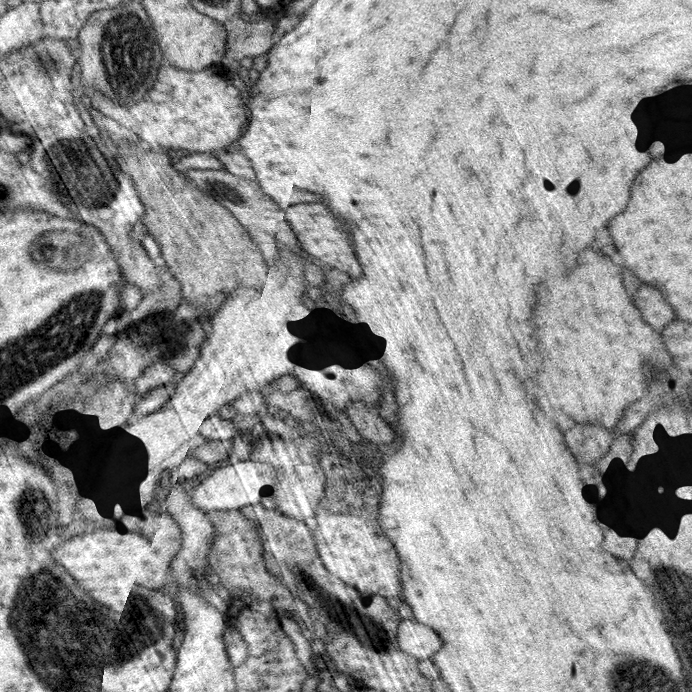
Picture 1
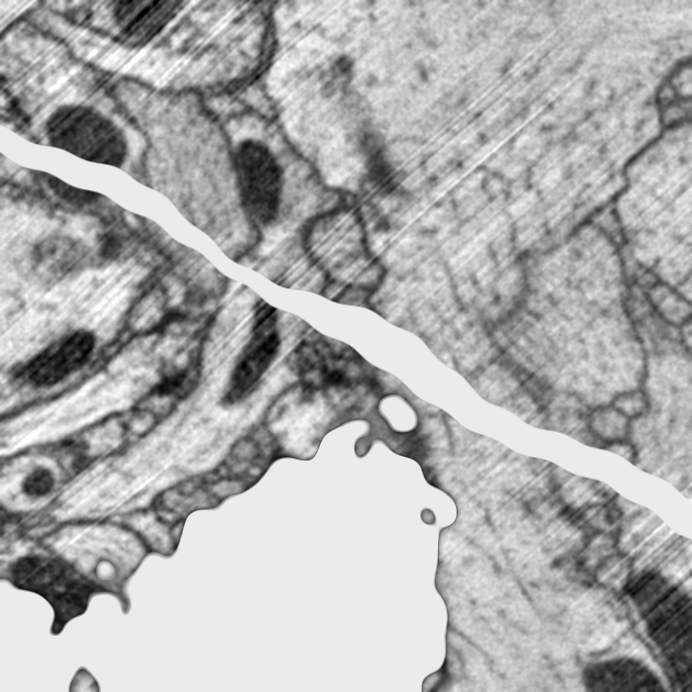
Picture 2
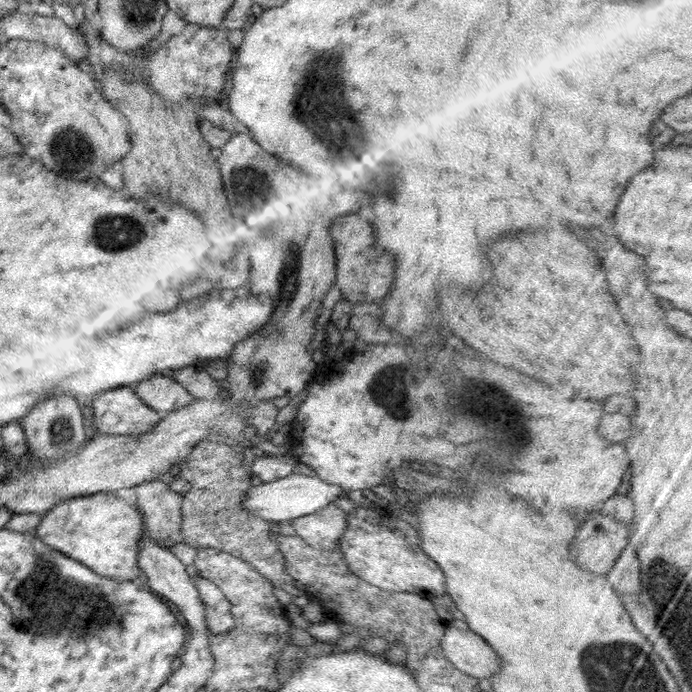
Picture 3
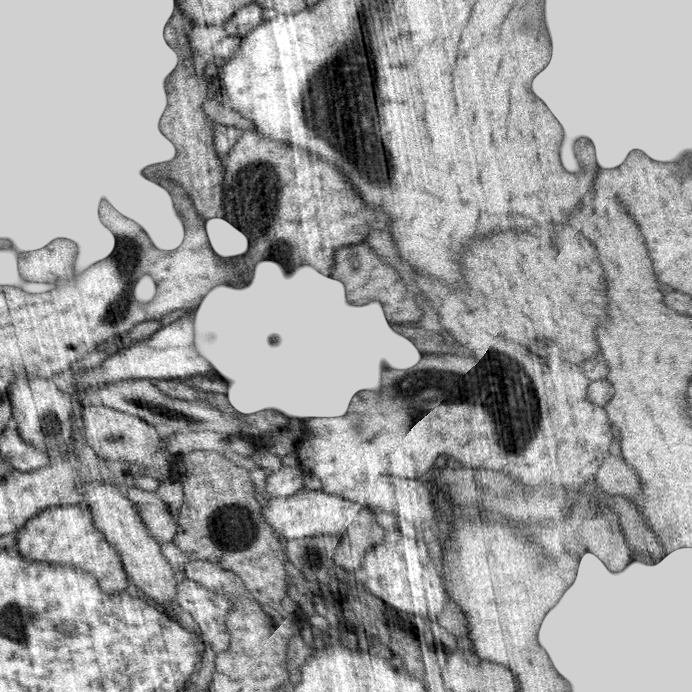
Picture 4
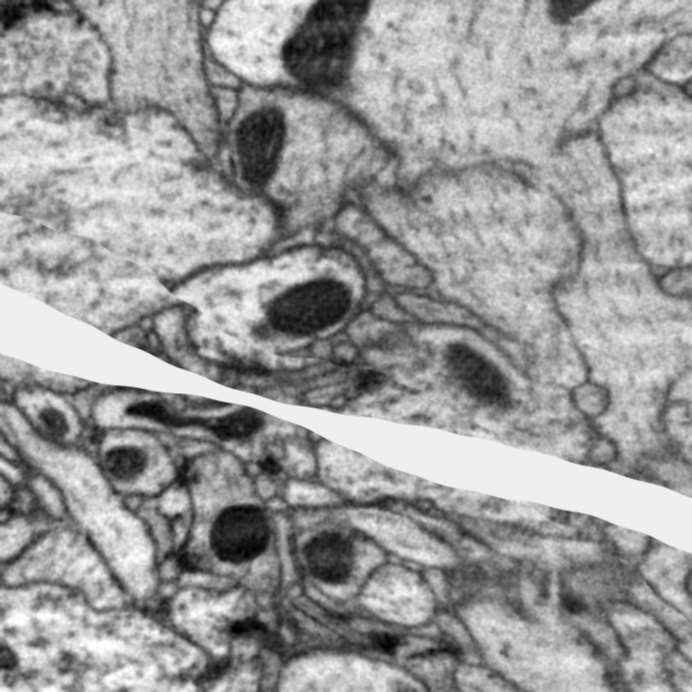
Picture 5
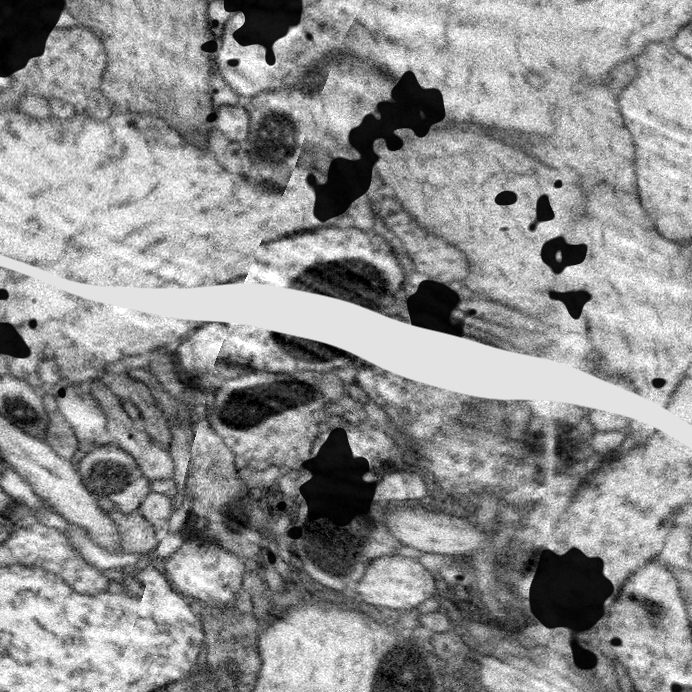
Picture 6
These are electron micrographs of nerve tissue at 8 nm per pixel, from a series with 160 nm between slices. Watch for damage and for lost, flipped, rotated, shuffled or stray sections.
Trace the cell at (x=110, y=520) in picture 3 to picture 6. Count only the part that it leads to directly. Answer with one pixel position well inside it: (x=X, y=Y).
(x=34, y=546)

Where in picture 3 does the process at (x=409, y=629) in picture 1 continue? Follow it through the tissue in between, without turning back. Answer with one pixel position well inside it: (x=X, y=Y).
(x=465, y=650)

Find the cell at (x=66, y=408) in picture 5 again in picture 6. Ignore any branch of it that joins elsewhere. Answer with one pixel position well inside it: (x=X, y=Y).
(x=24, y=407)

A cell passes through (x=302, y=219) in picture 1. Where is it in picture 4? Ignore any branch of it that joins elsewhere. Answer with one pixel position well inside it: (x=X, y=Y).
(x=367, y=290)

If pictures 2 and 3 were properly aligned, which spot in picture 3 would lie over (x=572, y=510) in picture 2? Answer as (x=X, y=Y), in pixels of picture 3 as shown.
(x=587, y=493)

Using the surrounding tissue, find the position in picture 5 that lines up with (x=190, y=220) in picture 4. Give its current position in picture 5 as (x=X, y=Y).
(x=196, y=176)

